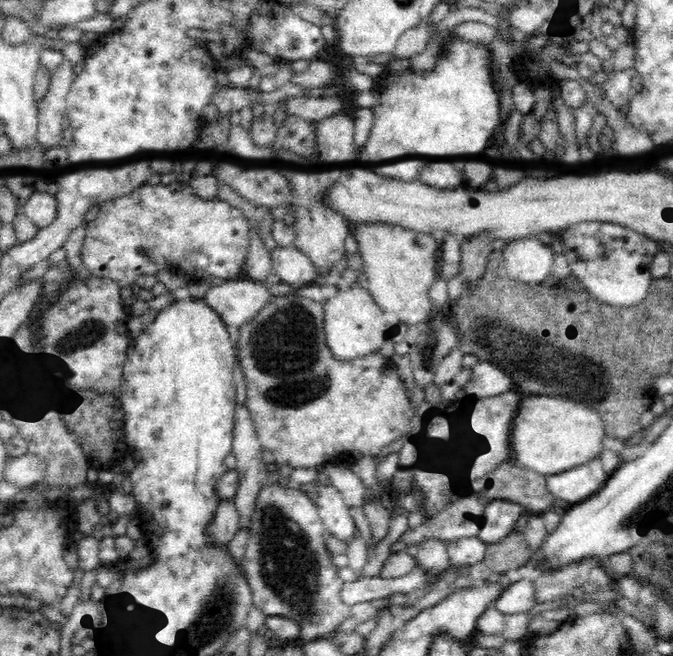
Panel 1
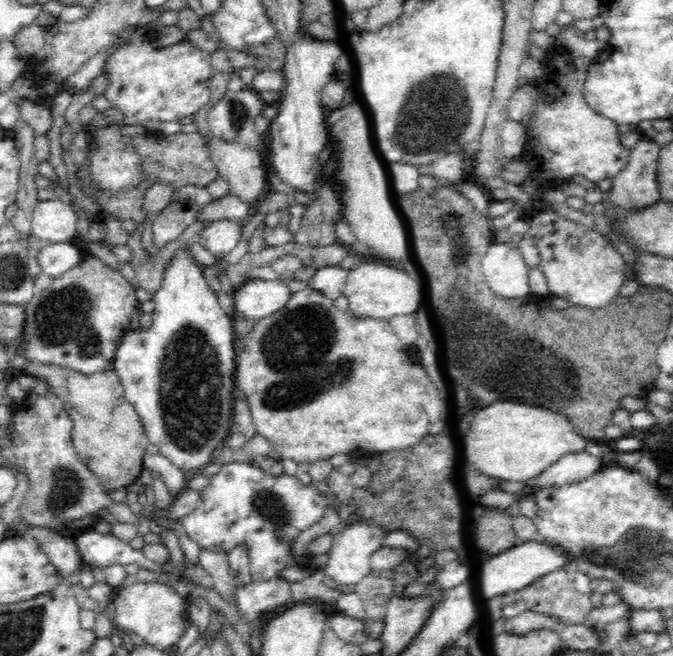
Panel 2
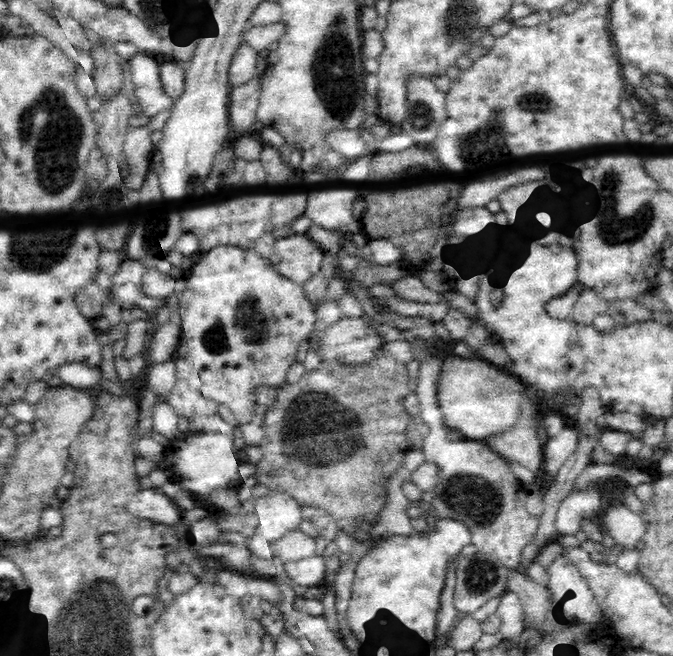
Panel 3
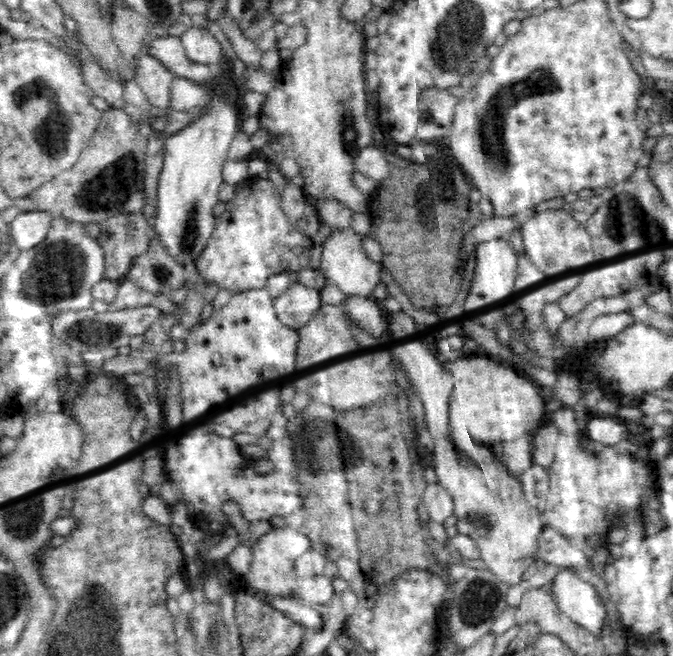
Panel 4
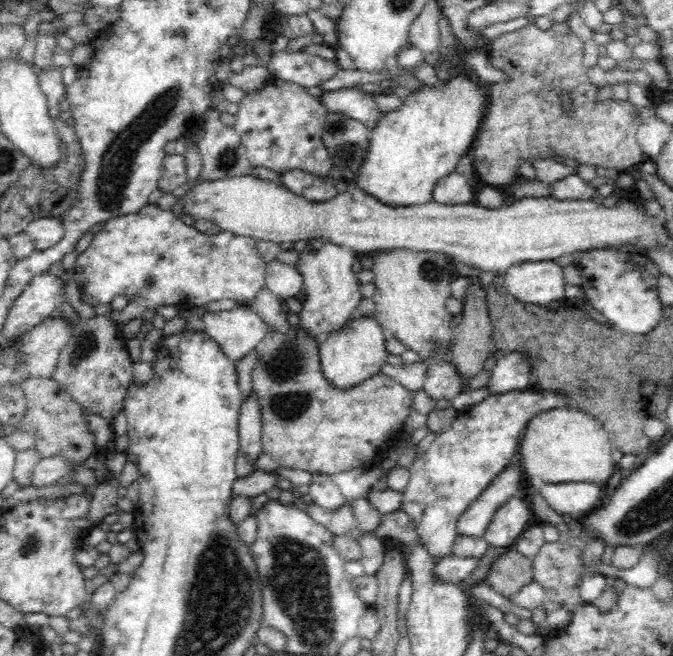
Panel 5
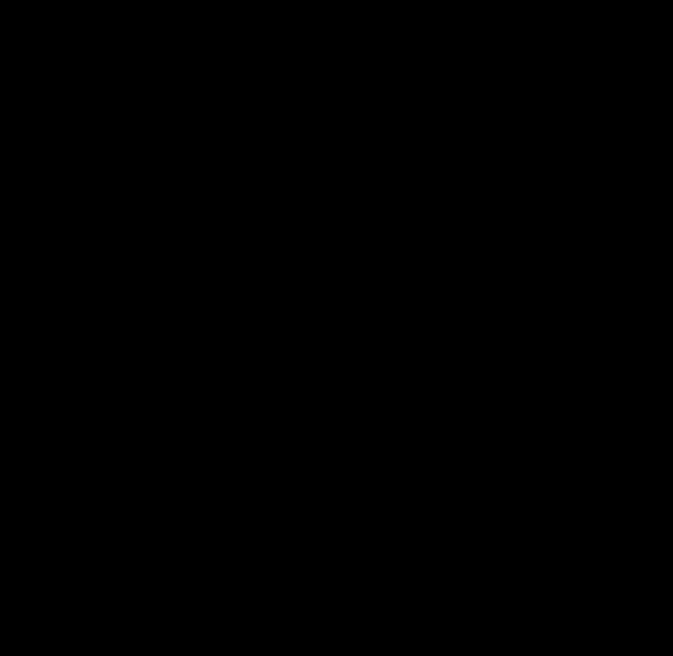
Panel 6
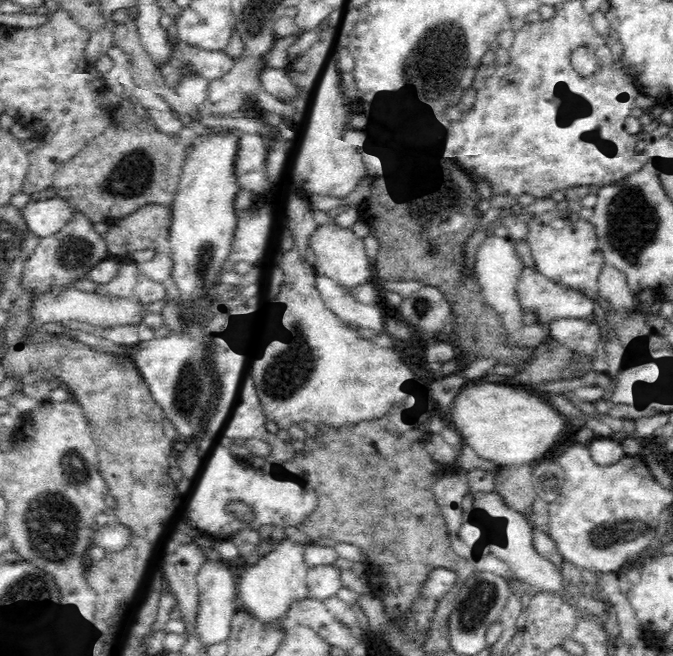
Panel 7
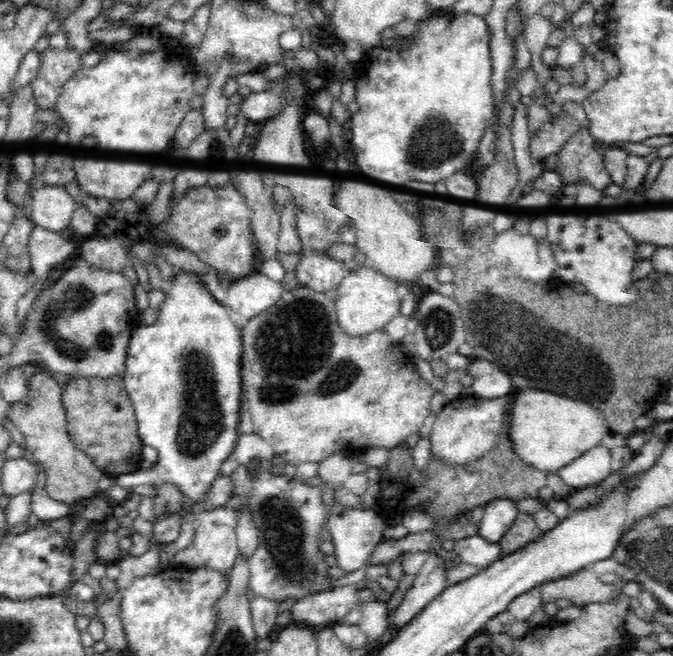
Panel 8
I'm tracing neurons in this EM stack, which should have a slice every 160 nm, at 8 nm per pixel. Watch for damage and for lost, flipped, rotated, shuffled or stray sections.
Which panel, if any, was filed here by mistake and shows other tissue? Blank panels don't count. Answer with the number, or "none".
none

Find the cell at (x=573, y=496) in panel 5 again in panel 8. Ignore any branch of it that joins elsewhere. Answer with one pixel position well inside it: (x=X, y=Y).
(x=595, y=465)

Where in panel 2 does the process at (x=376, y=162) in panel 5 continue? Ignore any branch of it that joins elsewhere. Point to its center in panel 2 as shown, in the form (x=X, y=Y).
(x=422, y=84)

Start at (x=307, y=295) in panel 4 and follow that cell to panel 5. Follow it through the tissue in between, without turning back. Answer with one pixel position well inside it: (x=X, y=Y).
(x=238, y=332)

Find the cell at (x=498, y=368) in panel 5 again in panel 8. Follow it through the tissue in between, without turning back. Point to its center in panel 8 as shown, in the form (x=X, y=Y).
(x=490, y=381)

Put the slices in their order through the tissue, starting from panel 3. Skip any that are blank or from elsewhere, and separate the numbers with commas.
3, 4, 7, 2, 8, 1, 5

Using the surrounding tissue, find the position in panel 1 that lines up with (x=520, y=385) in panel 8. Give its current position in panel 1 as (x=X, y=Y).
(x=510, y=390)

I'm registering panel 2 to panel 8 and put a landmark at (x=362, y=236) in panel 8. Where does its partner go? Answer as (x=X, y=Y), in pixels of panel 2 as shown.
(x=368, y=244)

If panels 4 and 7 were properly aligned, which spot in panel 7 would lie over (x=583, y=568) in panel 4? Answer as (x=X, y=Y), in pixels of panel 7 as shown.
(x=588, y=584)

